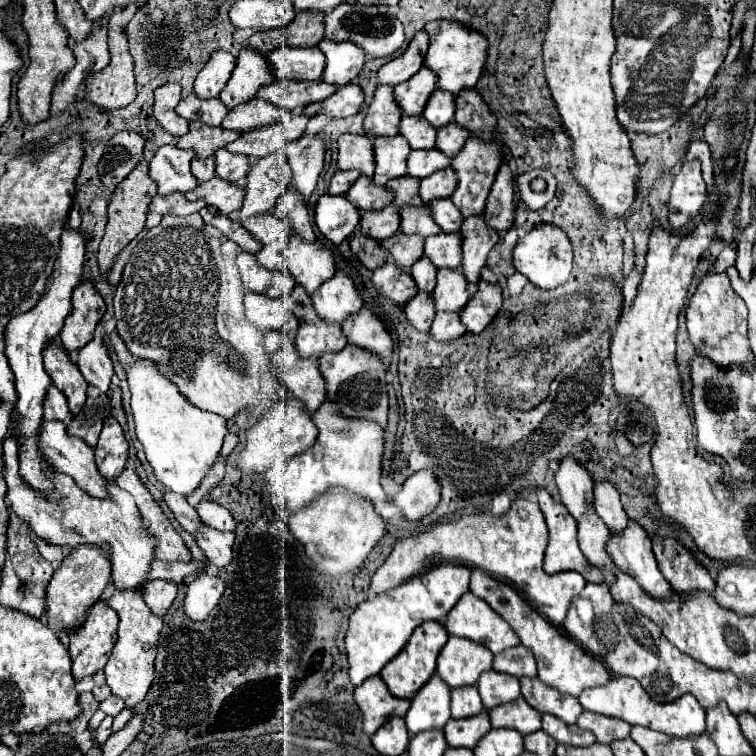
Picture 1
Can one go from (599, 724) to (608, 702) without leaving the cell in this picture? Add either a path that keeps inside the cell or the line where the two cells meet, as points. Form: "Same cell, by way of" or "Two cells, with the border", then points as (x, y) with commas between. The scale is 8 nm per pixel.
Two cells, with the border (585, 710), (622, 719), (622, 721), (627, 721), (631, 726)

